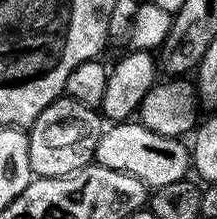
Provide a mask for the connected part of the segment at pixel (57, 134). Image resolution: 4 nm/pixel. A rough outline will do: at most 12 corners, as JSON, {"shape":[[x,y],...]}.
{"shape":[[60,96],[29,129],[37,178],[82,170],[104,131],[101,113]]}

